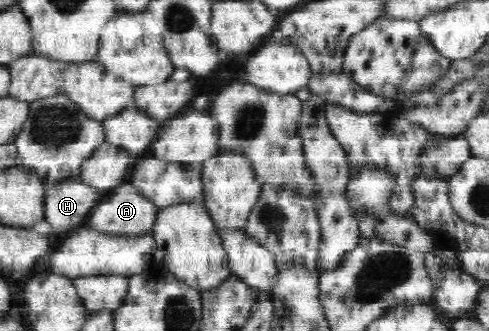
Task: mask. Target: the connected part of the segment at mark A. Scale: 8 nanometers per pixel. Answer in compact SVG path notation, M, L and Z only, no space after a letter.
M131 183L122 184L91 213L91 228L113 235L142 235L152 231L159 207Z

